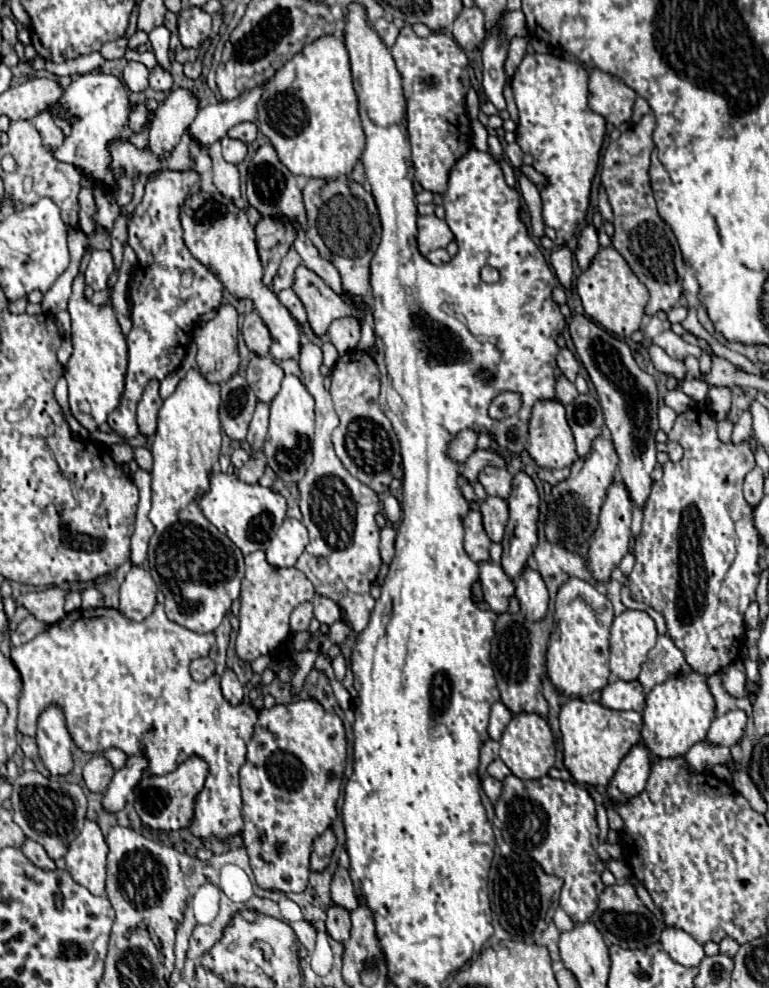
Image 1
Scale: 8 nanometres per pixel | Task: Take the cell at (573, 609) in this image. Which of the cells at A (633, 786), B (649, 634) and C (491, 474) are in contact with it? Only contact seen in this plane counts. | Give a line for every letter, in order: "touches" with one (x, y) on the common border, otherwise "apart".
A: apart
B: touches (608, 644)
C: apart

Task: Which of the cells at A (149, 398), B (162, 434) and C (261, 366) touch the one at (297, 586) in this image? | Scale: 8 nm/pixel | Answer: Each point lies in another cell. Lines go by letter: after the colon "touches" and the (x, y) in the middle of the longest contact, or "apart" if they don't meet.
A: apart
B: touches (243, 577)
C: apart

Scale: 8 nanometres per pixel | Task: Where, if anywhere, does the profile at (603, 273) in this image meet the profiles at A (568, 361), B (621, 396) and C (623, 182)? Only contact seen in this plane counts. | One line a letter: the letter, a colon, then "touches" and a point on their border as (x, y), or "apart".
A: apart
B: touches (604, 328)
C: touches (634, 275)

